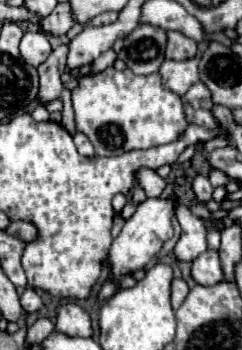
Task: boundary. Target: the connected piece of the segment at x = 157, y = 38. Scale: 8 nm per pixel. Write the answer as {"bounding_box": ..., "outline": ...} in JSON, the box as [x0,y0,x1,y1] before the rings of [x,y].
{"bounding_box":[118,24,166,74],"outline":[[[140,24],[126,40],[118,54],[134,74],[154,74],[164,62],[166,32],[158,26]]]}

